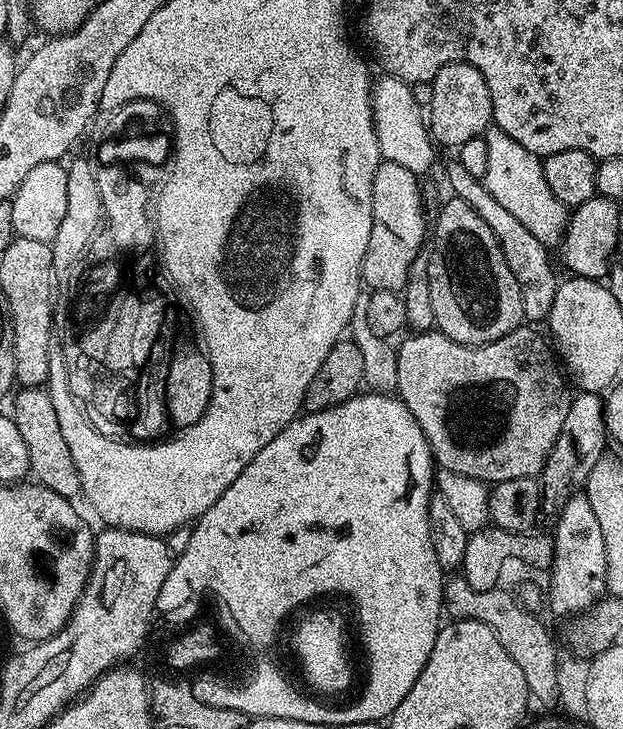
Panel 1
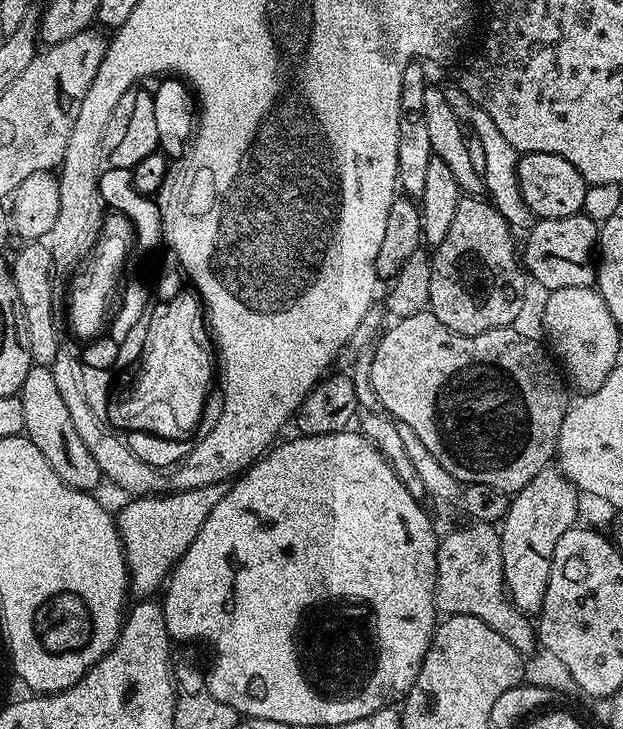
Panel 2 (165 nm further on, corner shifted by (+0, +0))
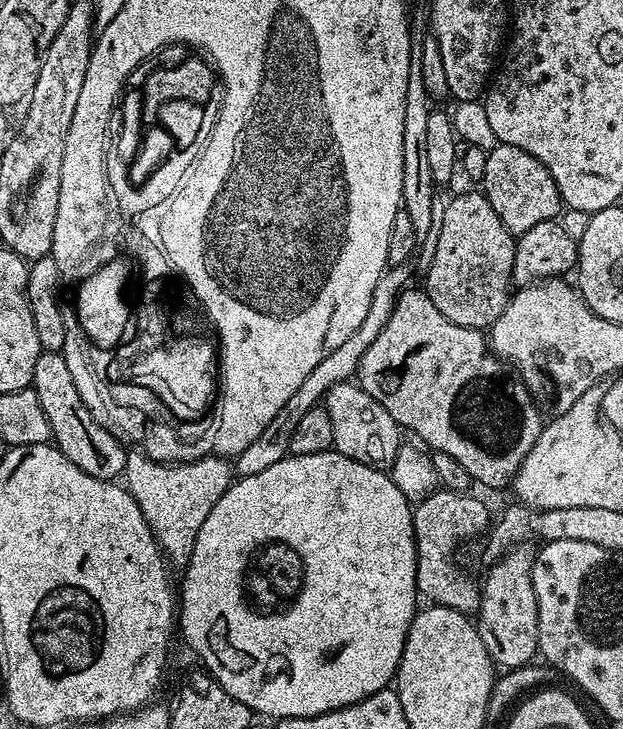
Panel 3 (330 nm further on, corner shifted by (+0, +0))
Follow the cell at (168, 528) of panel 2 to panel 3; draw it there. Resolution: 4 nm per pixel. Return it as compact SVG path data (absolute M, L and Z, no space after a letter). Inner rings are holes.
M410 262L394 264L386 268L379 276L378 283L371 292L370 307L359 329L354 330L354 334L350 334L350 338L346 338L346 342L342 342L338 350L330 350L330 354L326 354L326 358L322 358L322 362L318 362L318 366L310 370L310 375L302 382L302 386L298 386L297 392L286 401L286 406L278 410L278 418L274 418L274 422L270 422L270 426L266 426L266 430L258 434L258 439L250 442L246 450L242 450L242 454L234 457L234 472L237 477L258 474L261 470L274 466L274 462L283 460L289 455L290 438L294 438L294 430L298 427L298 421L311 408L317 407L331 388L349 383L359 373L362 354L370 350L370 342L374 342L374 338L378 338L378 334L385 329L390 315L393 314L394 306L397 304L397 298L409 287L412 267Z

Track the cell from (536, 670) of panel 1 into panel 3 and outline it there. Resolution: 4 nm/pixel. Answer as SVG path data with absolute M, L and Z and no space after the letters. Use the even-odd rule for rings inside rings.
M437 490L419 501L412 510L416 535L416 590L425 601L465 614L480 611L478 580L467 576L456 561L456 544L464 544L489 527L488 508L475 494Z

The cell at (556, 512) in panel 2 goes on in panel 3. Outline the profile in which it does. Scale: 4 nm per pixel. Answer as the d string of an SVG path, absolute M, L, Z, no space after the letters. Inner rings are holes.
M521 542L508 549L482 580L480 589L480 611L475 613L474 623L480 631L482 642L490 654L493 665L504 670L523 668L537 659L538 642L538 598L534 598L532 567L536 552Z

